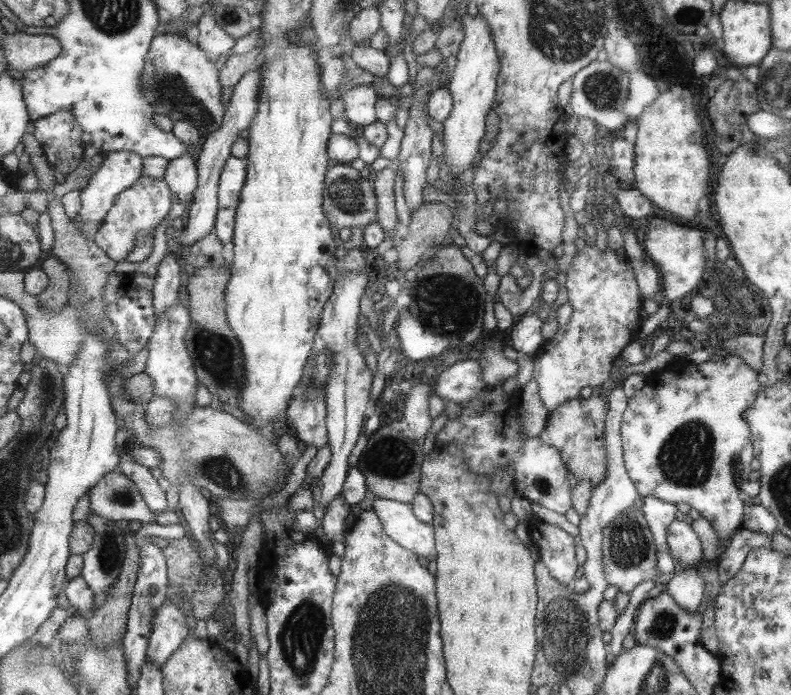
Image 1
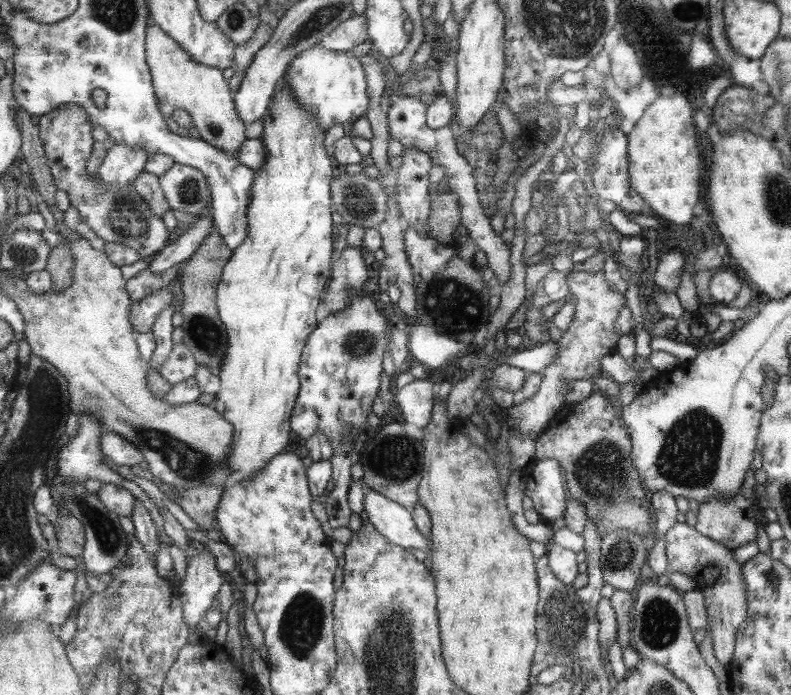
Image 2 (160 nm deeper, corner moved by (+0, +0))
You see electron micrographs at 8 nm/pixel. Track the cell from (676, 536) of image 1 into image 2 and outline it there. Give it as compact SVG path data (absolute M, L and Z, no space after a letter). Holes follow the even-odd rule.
M675 523L664 532L663 554L669 570L692 578L695 582L694 589L699 589L703 593L713 653L719 665L726 668L733 657L735 631L747 614L742 565L736 561L734 552L729 547L699 534L685 523Z

